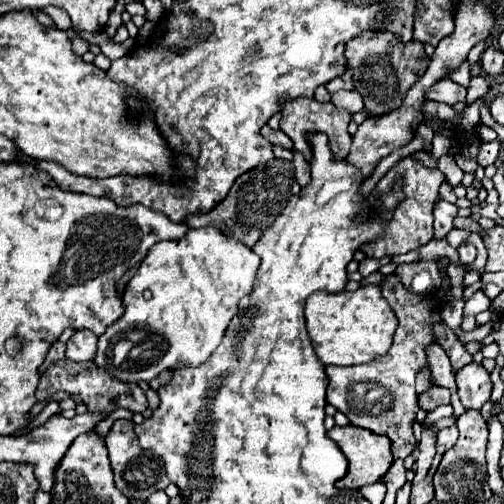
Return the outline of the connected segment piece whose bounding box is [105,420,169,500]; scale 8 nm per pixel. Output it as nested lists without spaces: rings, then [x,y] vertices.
[[[115,420],[113,428],[109,430],[105,444],[109,448],[109,460],[111,468],[115,472],[115,486],[129,498],[135,500],[147,500],[153,492],[165,490],[169,486],[169,478],[165,474],[163,462],[149,450],[143,450],[139,446],[137,434],[133,432],[133,422],[129,420]]]

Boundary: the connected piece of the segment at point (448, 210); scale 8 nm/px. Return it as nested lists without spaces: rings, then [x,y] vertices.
[[[439,198],[439,202],[435,204],[435,210],[433,210],[433,216],[435,216],[435,238],[441,240],[453,228],[453,218],[457,216],[457,206]]]

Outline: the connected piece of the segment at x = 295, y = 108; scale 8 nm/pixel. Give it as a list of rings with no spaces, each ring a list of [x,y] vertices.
[[[297,98],[297,100],[285,102],[281,114],[283,114],[281,130],[293,140],[293,150],[303,154],[307,164],[311,162],[311,156],[313,156],[311,144],[307,140],[307,134],[317,134],[317,132],[327,134],[329,148],[331,148],[335,158],[345,158],[349,154],[349,146],[351,146],[351,134],[347,132],[347,124],[351,122],[351,114],[349,112],[335,108],[331,102],[323,104],[323,102],[317,102],[317,100],[311,100],[311,98]]]

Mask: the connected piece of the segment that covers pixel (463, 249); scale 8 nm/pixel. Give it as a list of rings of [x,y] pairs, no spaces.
[[[461,244],[461,246],[459,246],[459,256],[461,256],[461,264],[463,264],[463,266],[469,266],[469,264],[475,260],[477,250],[475,250],[473,244]]]

